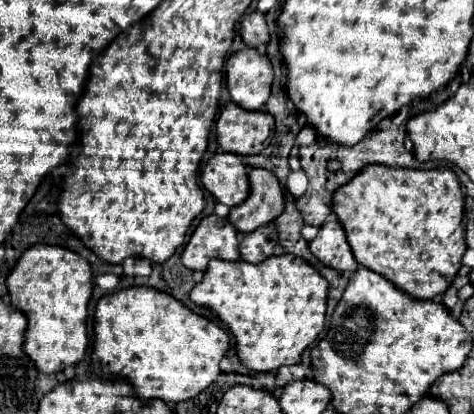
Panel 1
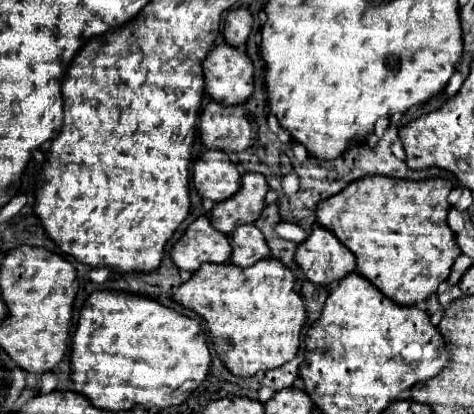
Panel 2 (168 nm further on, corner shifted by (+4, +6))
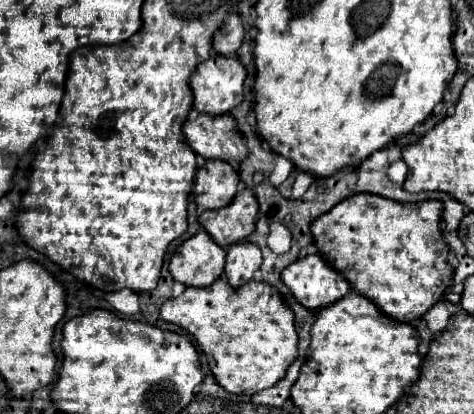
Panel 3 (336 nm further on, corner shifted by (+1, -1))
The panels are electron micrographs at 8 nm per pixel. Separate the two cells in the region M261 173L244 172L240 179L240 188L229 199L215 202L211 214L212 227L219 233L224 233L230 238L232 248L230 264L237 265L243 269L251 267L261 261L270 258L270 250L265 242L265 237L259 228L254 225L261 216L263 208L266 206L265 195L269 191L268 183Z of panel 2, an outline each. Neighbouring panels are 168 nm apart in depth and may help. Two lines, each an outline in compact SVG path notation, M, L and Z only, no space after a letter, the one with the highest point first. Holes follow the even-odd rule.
M244 172L240 188L229 199L215 202L211 214L212 227L230 236L239 225L254 224L266 206L268 183L261 173Z
M254 224L237 226L229 238L232 248L230 264L245 269L255 265L261 259L270 258L265 237Z

